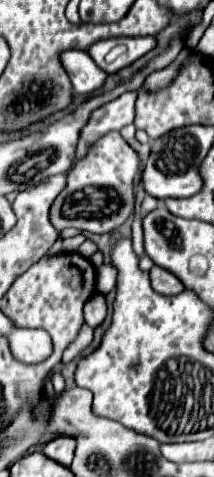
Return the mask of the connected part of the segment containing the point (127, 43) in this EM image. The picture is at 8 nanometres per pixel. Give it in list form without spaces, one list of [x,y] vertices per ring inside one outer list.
[[[113,37],[97,41],[87,53],[105,73],[117,73],[135,63],[139,57],[147,55],[151,49],[155,49],[155,45],[155,37]]]

